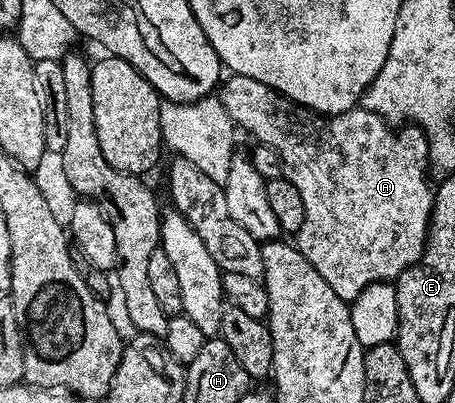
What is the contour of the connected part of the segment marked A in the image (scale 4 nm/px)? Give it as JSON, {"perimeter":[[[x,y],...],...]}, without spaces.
{"perimeter":[[[236,74],[230,75],[220,85],[219,92],[225,101],[227,114],[231,114],[233,123],[238,129],[246,128],[254,136],[252,139],[256,143],[266,144],[279,150],[279,158],[283,158],[283,166],[285,167],[284,179],[290,180],[295,186],[295,190],[299,190],[299,198],[303,198],[305,217],[303,218],[303,226],[295,234],[297,249],[301,251],[303,258],[307,258],[307,262],[311,262],[311,266],[315,266],[315,270],[319,270],[319,274],[323,274],[323,282],[327,282],[327,286],[331,286],[331,290],[335,290],[335,294],[339,294],[339,298],[351,302],[368,284],[396,281],[397,277],[402,276],[411,265],[417,263],[419,257],[425,252],[425,239],[429,236],[429,219],[433,213],[435,195],[434,185],[432,183],[429,185],[429,176],[431,177],[429,140],[421,128],[416,126],[396,128],[389,121],[384,120],[382,116],[363,106],[352,108],[350,112],[343,114],[325,116],[314,108],[296,104],[294,100],[287,98],[282,92],[276,92],[271,86],[263,86],[263,82],[255,82],[255,78]]]}

